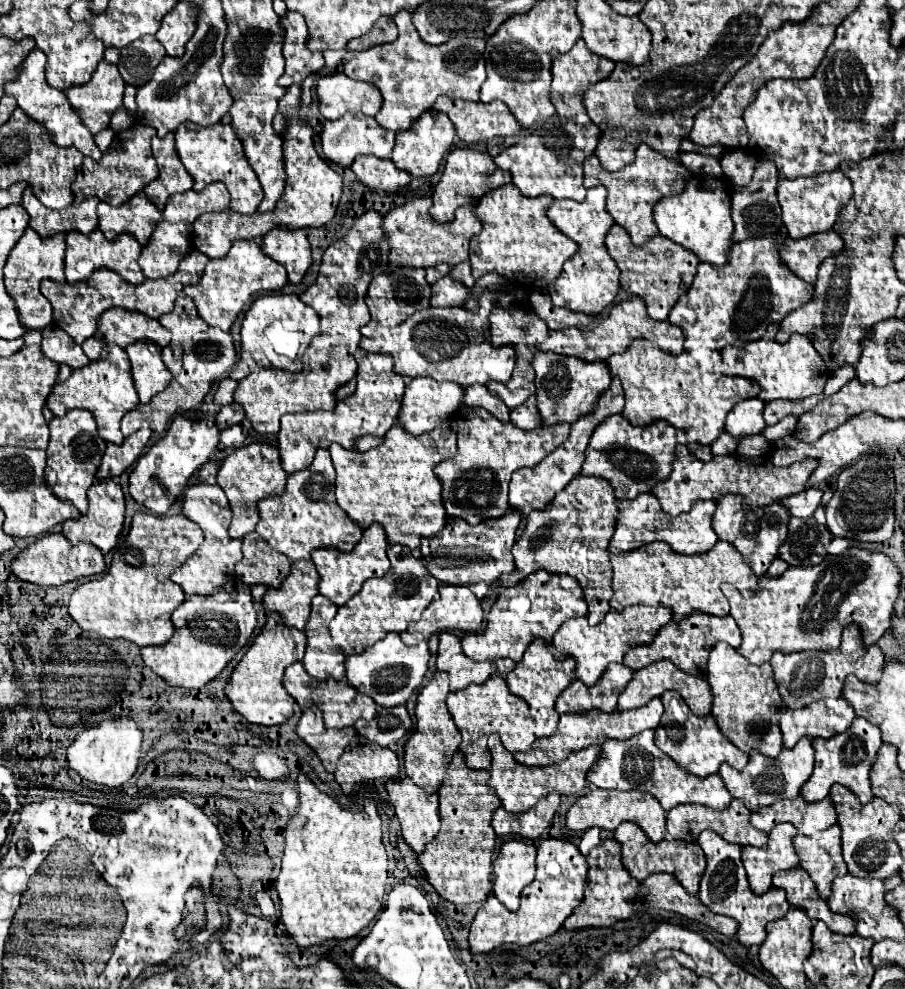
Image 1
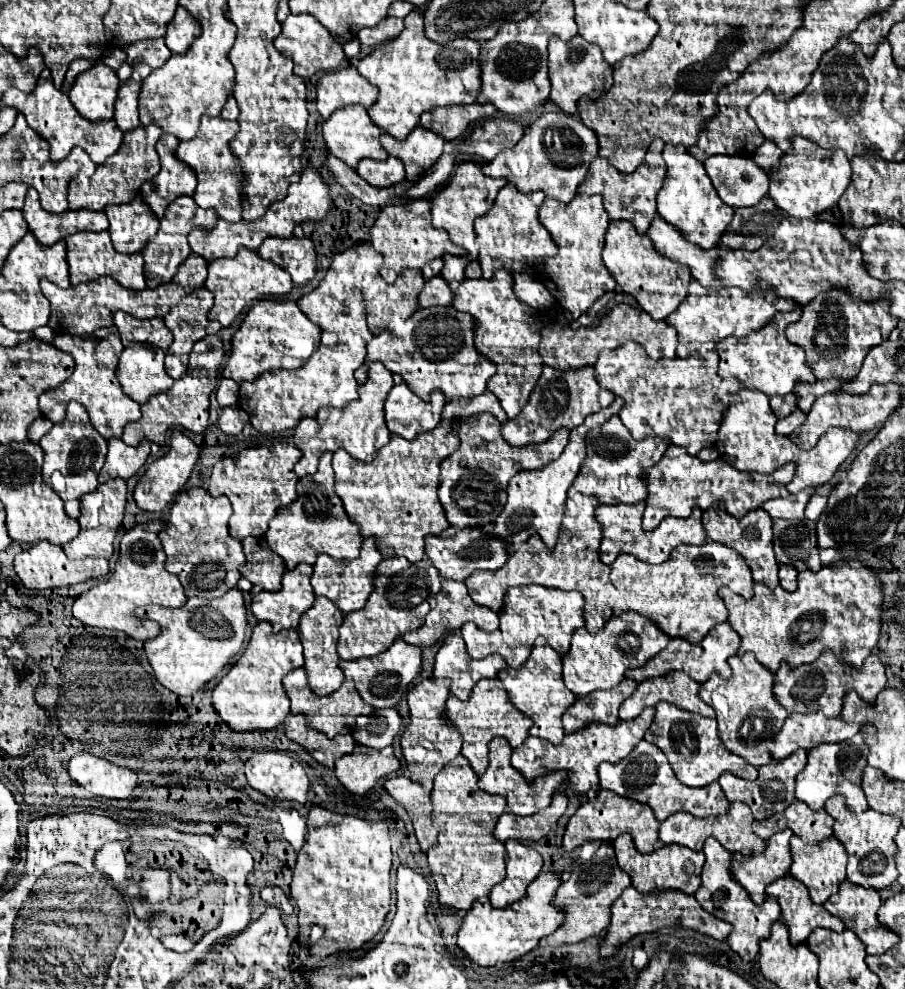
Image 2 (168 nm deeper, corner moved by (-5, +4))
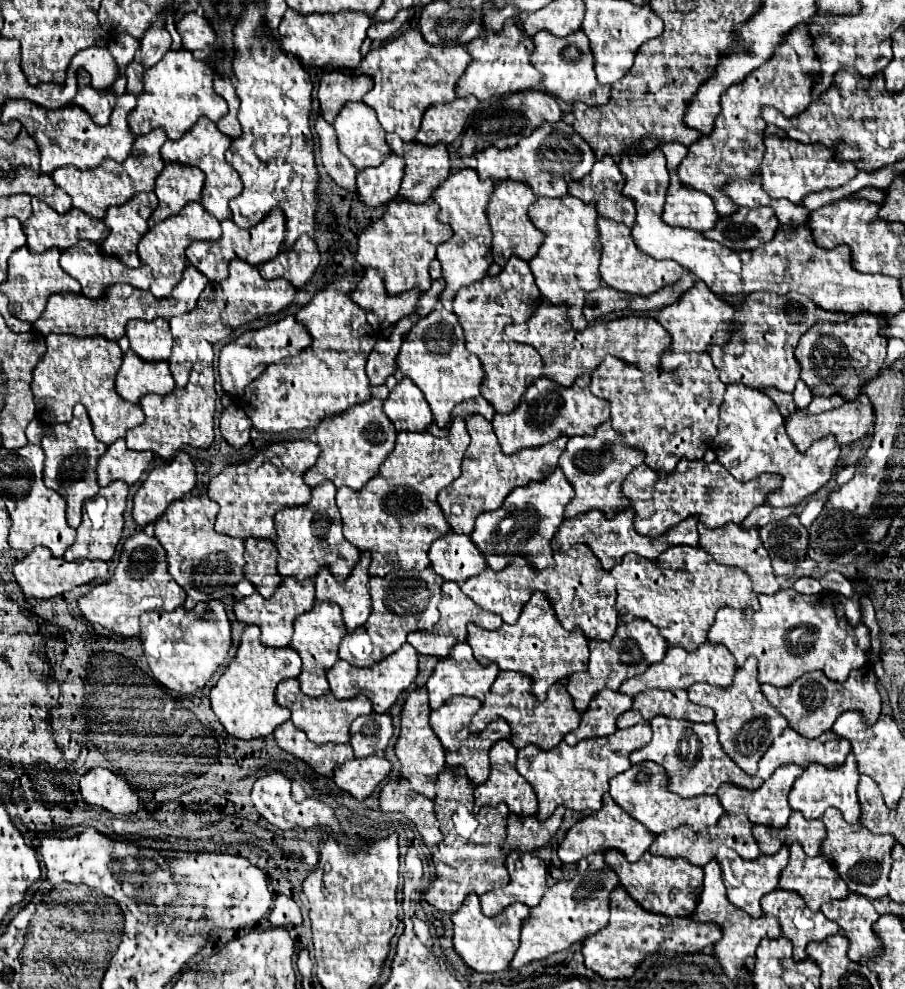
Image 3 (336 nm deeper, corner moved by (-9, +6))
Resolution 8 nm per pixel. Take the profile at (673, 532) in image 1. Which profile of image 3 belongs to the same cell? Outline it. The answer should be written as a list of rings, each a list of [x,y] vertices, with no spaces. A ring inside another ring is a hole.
[[[627,508],[627,510],[621,510],[615,514],[615,518],[607,520],[603,516],[603,512],[599,510],[593,510],[589,514],[579,514],[577,518],[573,520],[565,520],[561,524],[561,530],[557,530],[555,538],[553,538],[553,552],[567,552],[571,546],[575,544],[587,544],[593,554],[601,560],[601,566],[605,570],[611,570],[615,564],[621,562],[621,558],[629,552],[635,552],[647,560],[655,560],[661,552],[665,552],[667,548],[671,546],[679,546],[679,544],[685,544],[685,546],[697,546],[699,544],[699,534],[697,534],[697,516],[691,516],[687,520],[683,520],[679,526],[671,528],[669,532],[665,532],[663,536],[657,536],[657,538],[651,538],[651,536],[641,536],[633,530],[633,510]]]

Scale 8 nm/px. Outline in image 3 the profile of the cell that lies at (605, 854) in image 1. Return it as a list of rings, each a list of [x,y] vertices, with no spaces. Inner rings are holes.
[[[595,854],[593,860],[589,862],[589,868],[581,876],[575,876],[569,882],[559,882],[551,886],[543,894],[543,900],[539,902],[539,906],[531,908],[529,918],[523,922],[521,946],[517,948],[509,968],[519,970],[521,966],[533,960],[549,958],[551,954],[561,952],[581,942],[585,936],[605,928],[609,920],[609,894],[615,886],[619,886],[619,878],[613,870],[605,866],[603,854]]]

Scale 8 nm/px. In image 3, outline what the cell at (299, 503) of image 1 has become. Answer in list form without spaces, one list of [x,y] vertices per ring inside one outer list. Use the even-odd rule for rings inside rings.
[[[325,482],[317,488],[313,488],[313,498],[307,506],[297,506],[297,508],[285,508],[279,510],[275,516],[275,528],[277,528],[277,538],[273,540],[279,552],[279,574],[289,576],[295,580],[305,580],[317,576],[317,570],[321,566],[327,566],[329,572],[337,580],[345,580],[353,566],[359,562],[361,552],[345,542],[343,532],[341,532],[341,514],[335,504],[335,492],[337,488],[331,482]]]

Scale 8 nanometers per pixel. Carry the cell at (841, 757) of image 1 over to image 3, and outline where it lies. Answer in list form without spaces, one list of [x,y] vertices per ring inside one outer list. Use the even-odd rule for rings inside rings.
[[[849,754],[845,764],[829,770],[825,766],[819,764],[811,764],[805,768],[805,772],[795,780],[793,790],[789,792],[789,806],[791,810],[799,810],[807,820],[817,820],[823,816],[823,812],[833,806],[837,810],[841,810],[843,818],[853,824],[859,822],[859,798],[857,798],[857,784],[859,784],[859,774],[857,774],[857,762],[855,756]]]

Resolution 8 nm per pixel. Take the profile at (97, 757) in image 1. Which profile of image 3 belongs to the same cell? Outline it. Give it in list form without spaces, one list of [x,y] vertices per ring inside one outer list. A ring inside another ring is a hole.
[[[95,768],[81,776],[79,790],[85,804],[109,810],[111,814],[129,816],[139,810],[139,798],[129,784],[105,768]]]

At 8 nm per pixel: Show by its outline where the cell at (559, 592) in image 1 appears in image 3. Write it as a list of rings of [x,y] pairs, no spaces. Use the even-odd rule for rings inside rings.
[[[541,592],[531,594],[531,600],[523,606],[517,624],[513,626],[503,624],[499,630],[491,632],[477,624],[469,624],[467,642],[481,666],[489,666],[491,662],[495,662],[499,670],[513,670],[529,676],[533,682],[533,696],[541,702],[555,682],[567,678],[573,672],[587,670],[589,662],[587,638],[581,634],[581,630],[565,632],[565,628],[555,618],[555,610]]]

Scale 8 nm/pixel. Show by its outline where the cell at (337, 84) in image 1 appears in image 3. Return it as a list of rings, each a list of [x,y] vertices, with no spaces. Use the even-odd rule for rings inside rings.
[[[331,70],[321,76],[319,84],[319,102],[323,118],[333,124],[335,116],[341,112],[345,102],[361,102],[363,96],[373,88],[369,76],[351,76],[349,72]]]

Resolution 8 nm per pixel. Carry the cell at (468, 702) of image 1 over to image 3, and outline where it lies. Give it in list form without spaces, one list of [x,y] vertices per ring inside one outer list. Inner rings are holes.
[[[451,698],[445,706],[441,706],[439,710],[433,710],[429,716],[429,726],[431,730],[437,734],[437,738],[441,740],[441,744],[445,746],[445,760],[447,760],[447,770],[455,772],[459,766],[465,770],[467,778],[479,786],[481,782],[485,782],[485,778],[489,776],[489,748],[499,742],[501,738],[509,738],[509,726],[503,720],[495,720],[489,722],[489,726],[481,732],[481,734],[471,734],[469,732],[469,724],[471,724],[471,716],[481,708],[481,702],[475,698]]]

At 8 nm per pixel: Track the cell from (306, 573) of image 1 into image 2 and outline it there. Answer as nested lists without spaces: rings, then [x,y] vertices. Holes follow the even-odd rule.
[[[299,564],[297,568],[287,570],[283,576],[281,590],[263,590],[253,596],[251,612],[257,616],[257,620],[271,622],[273,632],[279,632],[281,628],[297,628],[301,614],[315,602],[315,592],[309,584],[311,576],[311,564]]]

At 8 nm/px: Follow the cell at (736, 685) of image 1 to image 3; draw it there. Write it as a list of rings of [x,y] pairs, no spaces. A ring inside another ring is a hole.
[[[749,656],[745,660],[745,664],[737,670],[731,686],[717,688],[717,686],[709,686],[709,684],[693,684],[687,690],[687,694],[693,704],[713,708],[713,712],[715,712],[713,724],[717,726],[721,748],[749,776],[755,774],[757,762],[761,760],[765,750],[771,746],[773,738],[779,736],[787,728],[787,722],[779,714],[779,710],[775,710],[761,694],[761,684],[757,680],[757,658],[755,656]]]

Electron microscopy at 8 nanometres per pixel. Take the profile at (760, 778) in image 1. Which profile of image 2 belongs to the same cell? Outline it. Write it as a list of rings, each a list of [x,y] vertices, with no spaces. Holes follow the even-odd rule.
[[[793,752],[793,756],[787,756],[785,760],[771,760],[769,764],[757,768],[759,770],[757,780],[741,780],[731,772],[723,772],[719,784],[729,802],[737,802],[737,800],[745,802],[751,808],[755,820],[763,820],[775,812],[783,812],[795,800],[795,776],[805,768],[805,760],[807,760],[807,752]]]

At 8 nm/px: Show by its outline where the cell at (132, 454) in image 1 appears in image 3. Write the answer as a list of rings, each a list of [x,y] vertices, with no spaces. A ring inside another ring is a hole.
[[[117,440],[107,448],[107,452],[101,456],[101,462],[97,464],[97,482],[99,486],[107,486],[115,480],[135,484],[151,460],[153,452],[133,452],[125,446],[125,440]]]

